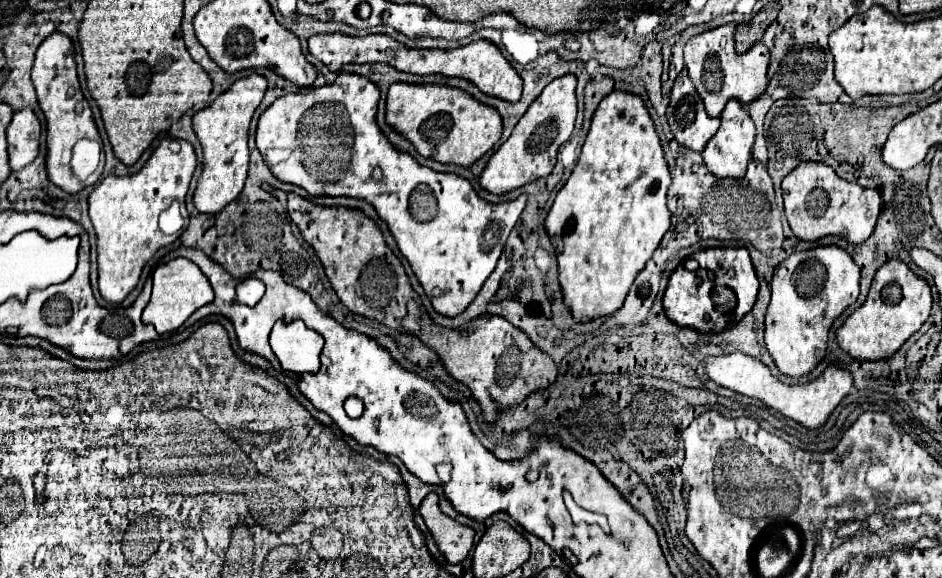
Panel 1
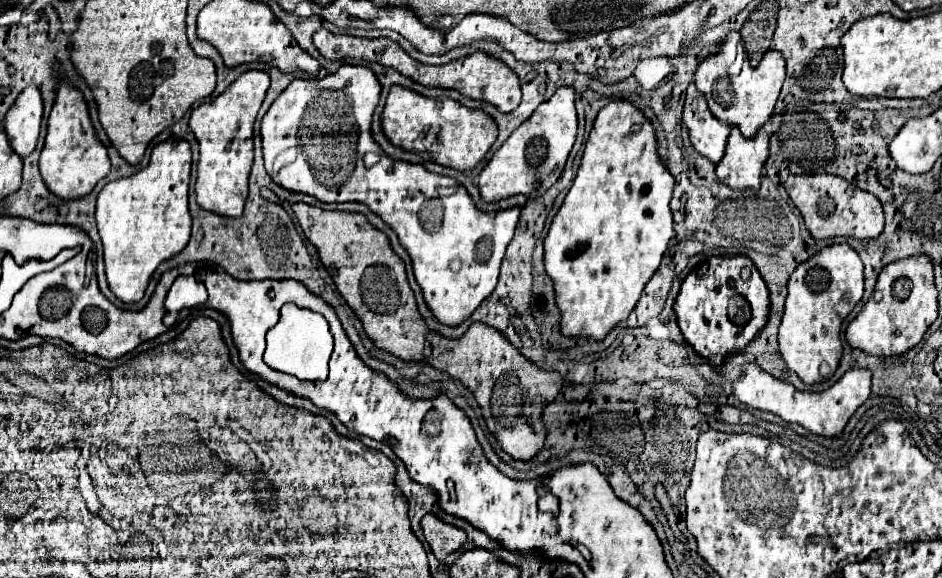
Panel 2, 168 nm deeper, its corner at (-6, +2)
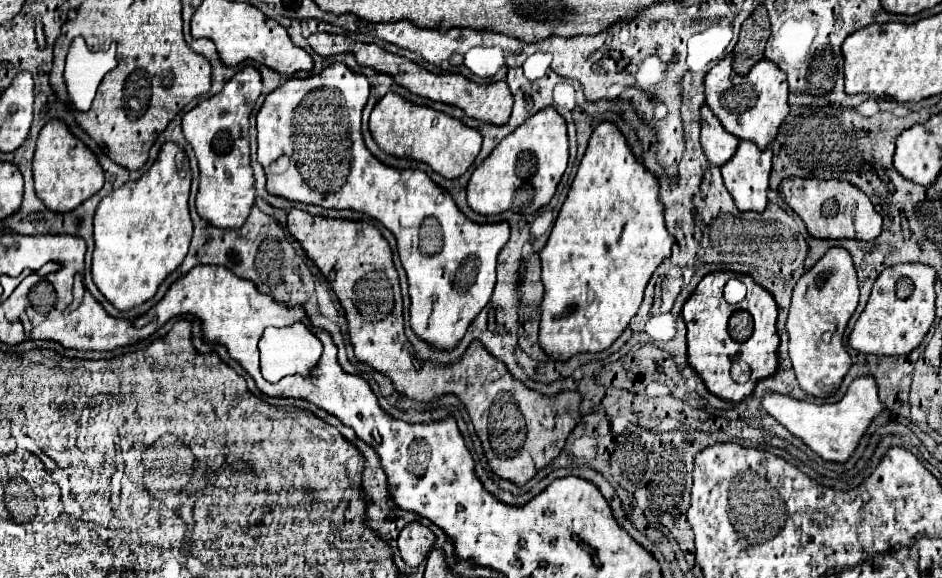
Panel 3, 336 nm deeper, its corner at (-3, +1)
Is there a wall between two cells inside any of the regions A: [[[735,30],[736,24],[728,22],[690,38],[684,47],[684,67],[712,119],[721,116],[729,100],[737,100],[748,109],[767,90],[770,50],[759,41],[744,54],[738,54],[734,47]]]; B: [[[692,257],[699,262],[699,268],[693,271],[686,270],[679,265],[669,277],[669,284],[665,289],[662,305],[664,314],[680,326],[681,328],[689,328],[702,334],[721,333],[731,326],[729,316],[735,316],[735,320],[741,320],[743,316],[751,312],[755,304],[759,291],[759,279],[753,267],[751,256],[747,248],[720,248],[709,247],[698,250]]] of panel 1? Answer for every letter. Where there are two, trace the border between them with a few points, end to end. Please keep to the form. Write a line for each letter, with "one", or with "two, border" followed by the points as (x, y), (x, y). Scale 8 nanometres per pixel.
A: one
B: one

